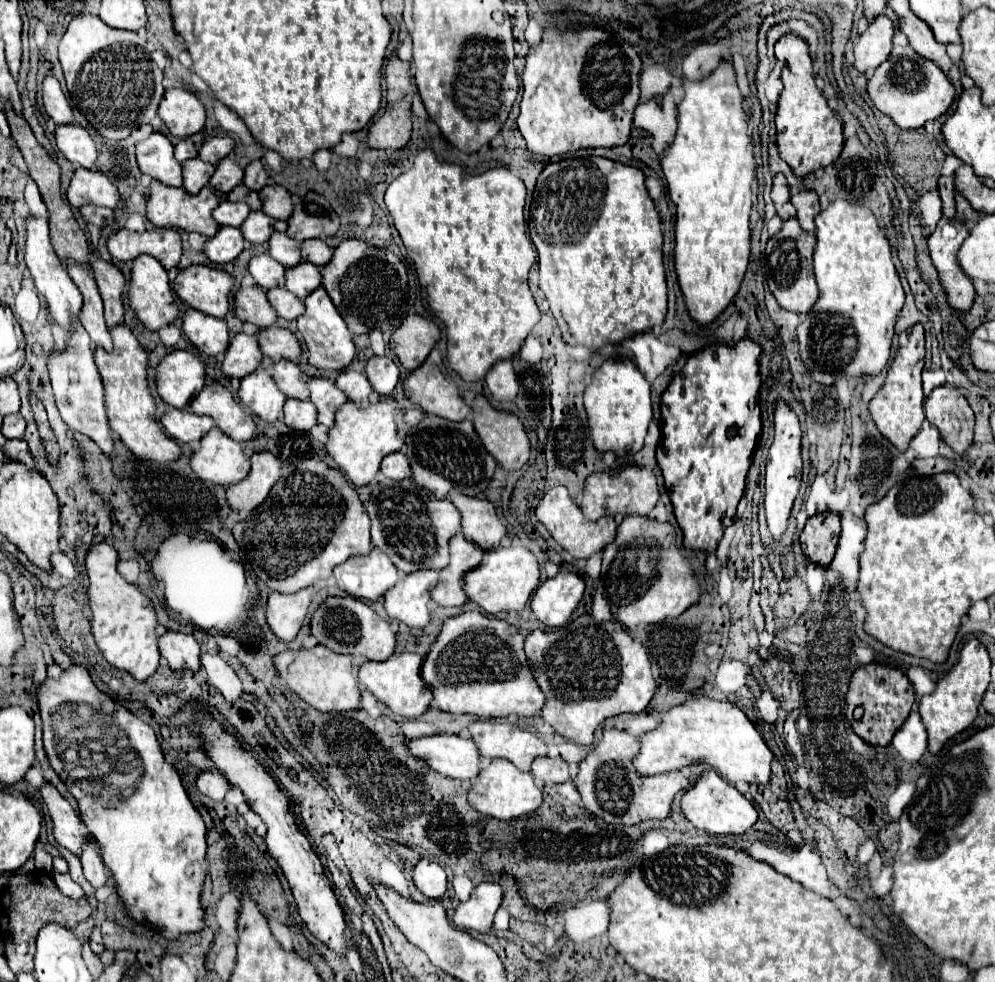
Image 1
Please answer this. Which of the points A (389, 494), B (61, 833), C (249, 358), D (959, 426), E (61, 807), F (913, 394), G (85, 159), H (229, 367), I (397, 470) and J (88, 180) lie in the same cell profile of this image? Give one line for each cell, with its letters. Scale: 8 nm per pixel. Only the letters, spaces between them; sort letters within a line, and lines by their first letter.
A
B E
C H
D
F
G
I
J

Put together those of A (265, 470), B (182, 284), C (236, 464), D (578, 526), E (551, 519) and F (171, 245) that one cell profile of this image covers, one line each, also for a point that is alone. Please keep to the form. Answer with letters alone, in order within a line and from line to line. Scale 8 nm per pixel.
A
B
C
D E
F

